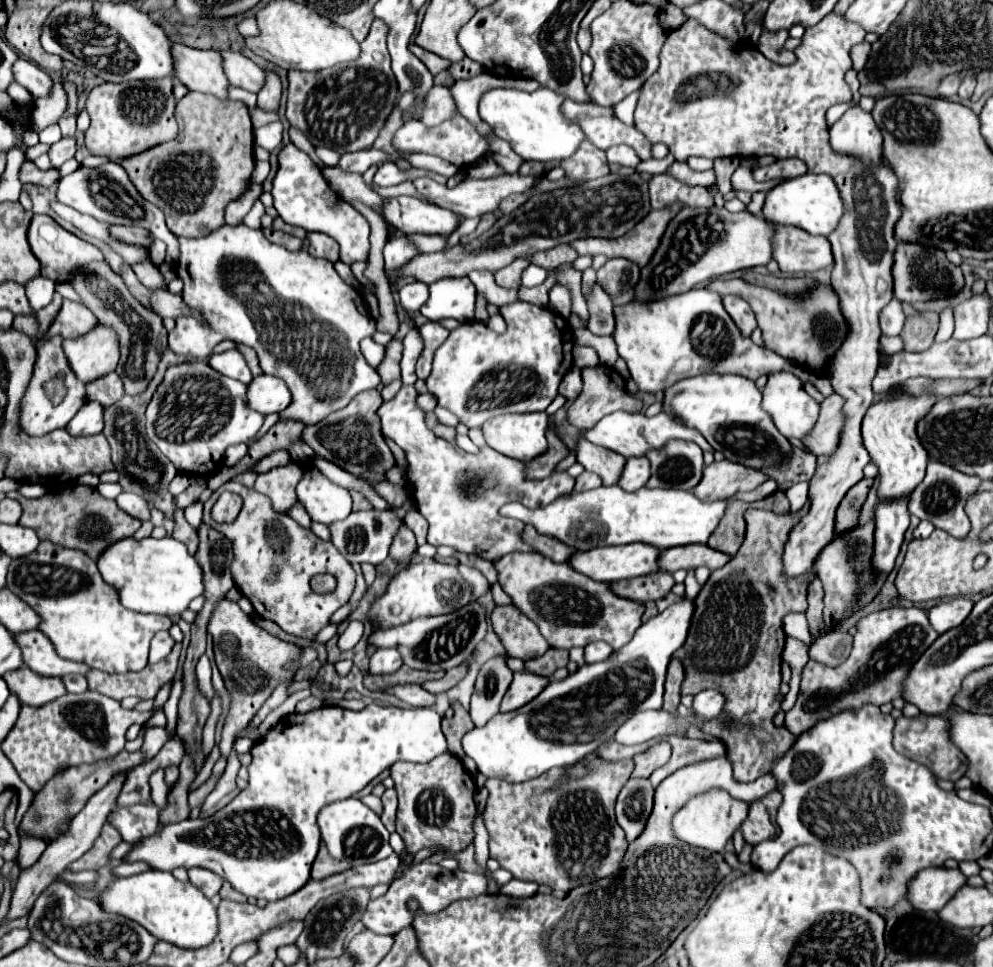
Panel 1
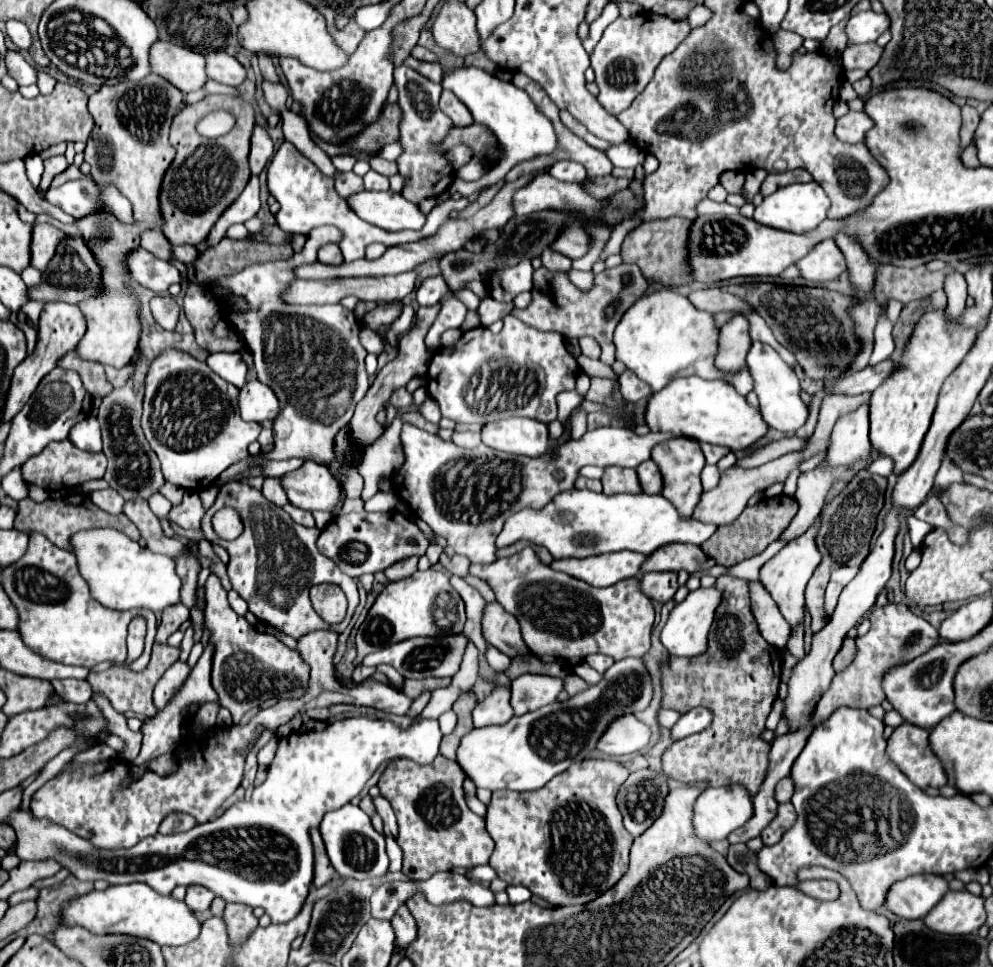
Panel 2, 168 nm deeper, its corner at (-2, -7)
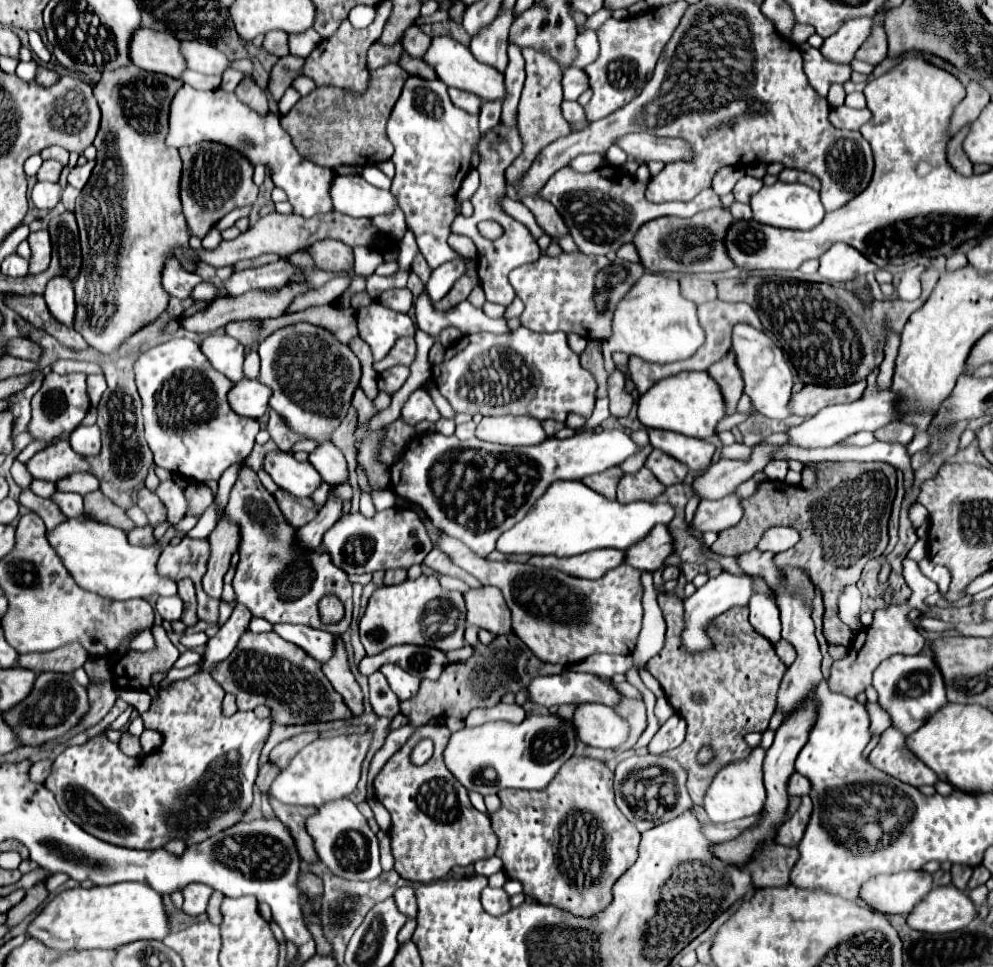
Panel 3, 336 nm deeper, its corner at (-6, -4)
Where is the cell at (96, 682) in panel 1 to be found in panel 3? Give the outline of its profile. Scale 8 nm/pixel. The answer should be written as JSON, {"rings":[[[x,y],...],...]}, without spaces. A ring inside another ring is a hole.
{"rings":[[[162,626],[152,628],[156,638],[156,648],[150,652],[126,652],[120,658],[120,664],[114,664],[114,682],[120,688],[132,688],[132,690],[144,690],[152,686],[152,674],[162,670],[168,672],[174,662],[178,660],[180,652],[176,646],[168,640],[166,630]]]}

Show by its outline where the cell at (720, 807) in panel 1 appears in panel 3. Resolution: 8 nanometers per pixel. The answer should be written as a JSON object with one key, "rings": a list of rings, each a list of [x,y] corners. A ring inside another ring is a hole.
{"rings":[[[754,748],[746,756],[746,760],[736,760],[714,776],[710,788],[704,796],[704,810],[708,812],[708,818],[712,822],[732,822],[732,820],[740,820],[744,816],[756,816],[756,812],[760,812],[764,808],[764,802],[766,802],[766,790],[764,790],[764,782],[762,782],[764,754],[766,752],[762,748]]]}

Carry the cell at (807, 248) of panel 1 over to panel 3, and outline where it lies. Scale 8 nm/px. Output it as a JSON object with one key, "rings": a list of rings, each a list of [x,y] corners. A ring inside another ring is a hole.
{"rings":[[[838,242],[820,256],[818,274],[828,280],[846,282],[846,280],[854,280],[856,276],[864,276],[876,270],[878,266],[872,264],[866,256],[862,256],[856,248],[844,242]]]}

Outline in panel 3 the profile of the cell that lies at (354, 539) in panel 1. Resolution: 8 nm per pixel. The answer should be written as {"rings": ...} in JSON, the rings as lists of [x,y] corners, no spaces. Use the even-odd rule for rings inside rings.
{"rings":[[[390,508],[378,512],[374,518],[364,518],[362,514],[348,514],[324,534],[322,544],[328,548],[332,562],[346,574],[410,568],[412,564],[422,564],[426,554],[432,550],[432,542],[426,534],[422,520],[414,510],[408,508]]]}

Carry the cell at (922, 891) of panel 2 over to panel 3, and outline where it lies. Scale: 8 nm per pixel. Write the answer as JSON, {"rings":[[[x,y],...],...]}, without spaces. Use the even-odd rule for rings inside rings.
{"rings":[[[908,870],[900,874],[880,874],[864,888],[860,898],[882,914],[906,916],[914,904],[918,904],[932,890],[932,874],[924,870]]]}

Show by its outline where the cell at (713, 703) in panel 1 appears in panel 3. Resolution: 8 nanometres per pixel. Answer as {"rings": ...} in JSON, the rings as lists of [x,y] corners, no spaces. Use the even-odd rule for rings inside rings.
{"rings":[[[672,714],[656,732],[656,736],[648,744],[648,754],[664,754],[684,742],[686,724],[678,714]]]}

